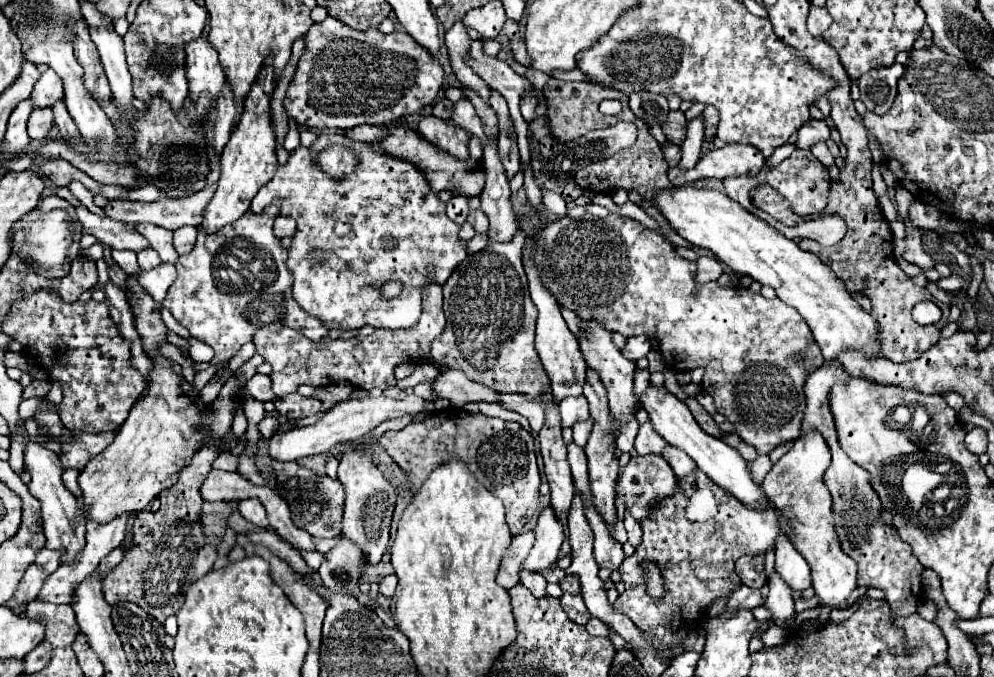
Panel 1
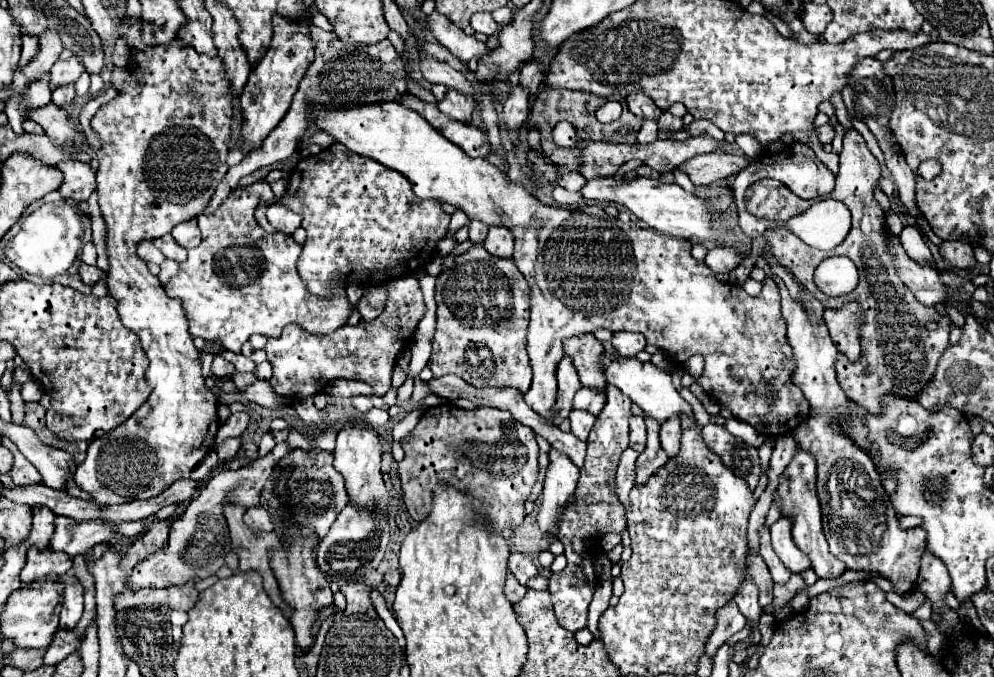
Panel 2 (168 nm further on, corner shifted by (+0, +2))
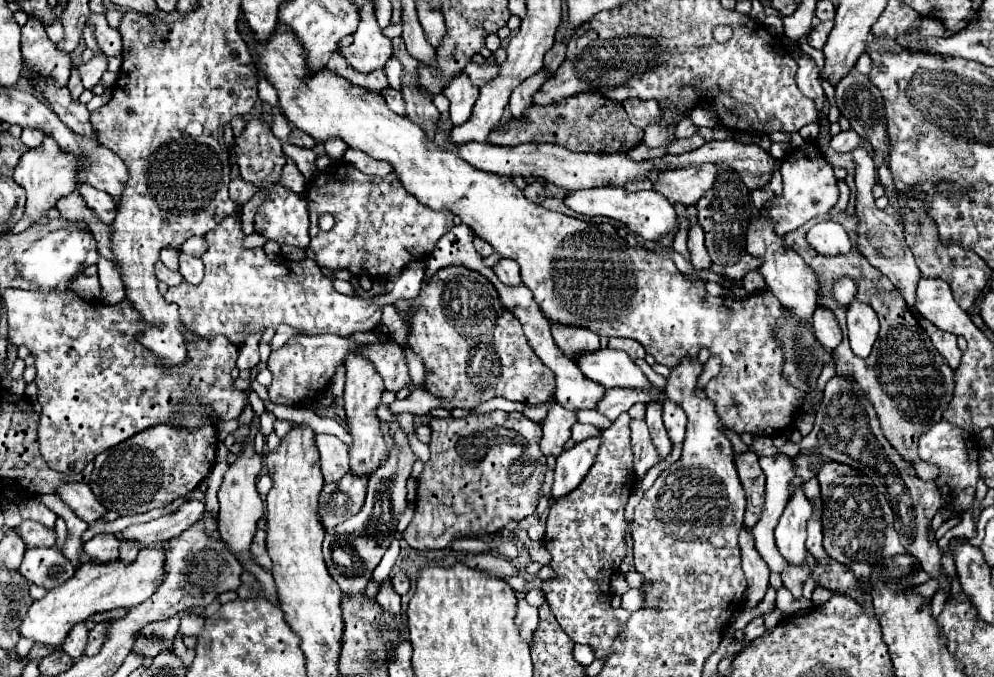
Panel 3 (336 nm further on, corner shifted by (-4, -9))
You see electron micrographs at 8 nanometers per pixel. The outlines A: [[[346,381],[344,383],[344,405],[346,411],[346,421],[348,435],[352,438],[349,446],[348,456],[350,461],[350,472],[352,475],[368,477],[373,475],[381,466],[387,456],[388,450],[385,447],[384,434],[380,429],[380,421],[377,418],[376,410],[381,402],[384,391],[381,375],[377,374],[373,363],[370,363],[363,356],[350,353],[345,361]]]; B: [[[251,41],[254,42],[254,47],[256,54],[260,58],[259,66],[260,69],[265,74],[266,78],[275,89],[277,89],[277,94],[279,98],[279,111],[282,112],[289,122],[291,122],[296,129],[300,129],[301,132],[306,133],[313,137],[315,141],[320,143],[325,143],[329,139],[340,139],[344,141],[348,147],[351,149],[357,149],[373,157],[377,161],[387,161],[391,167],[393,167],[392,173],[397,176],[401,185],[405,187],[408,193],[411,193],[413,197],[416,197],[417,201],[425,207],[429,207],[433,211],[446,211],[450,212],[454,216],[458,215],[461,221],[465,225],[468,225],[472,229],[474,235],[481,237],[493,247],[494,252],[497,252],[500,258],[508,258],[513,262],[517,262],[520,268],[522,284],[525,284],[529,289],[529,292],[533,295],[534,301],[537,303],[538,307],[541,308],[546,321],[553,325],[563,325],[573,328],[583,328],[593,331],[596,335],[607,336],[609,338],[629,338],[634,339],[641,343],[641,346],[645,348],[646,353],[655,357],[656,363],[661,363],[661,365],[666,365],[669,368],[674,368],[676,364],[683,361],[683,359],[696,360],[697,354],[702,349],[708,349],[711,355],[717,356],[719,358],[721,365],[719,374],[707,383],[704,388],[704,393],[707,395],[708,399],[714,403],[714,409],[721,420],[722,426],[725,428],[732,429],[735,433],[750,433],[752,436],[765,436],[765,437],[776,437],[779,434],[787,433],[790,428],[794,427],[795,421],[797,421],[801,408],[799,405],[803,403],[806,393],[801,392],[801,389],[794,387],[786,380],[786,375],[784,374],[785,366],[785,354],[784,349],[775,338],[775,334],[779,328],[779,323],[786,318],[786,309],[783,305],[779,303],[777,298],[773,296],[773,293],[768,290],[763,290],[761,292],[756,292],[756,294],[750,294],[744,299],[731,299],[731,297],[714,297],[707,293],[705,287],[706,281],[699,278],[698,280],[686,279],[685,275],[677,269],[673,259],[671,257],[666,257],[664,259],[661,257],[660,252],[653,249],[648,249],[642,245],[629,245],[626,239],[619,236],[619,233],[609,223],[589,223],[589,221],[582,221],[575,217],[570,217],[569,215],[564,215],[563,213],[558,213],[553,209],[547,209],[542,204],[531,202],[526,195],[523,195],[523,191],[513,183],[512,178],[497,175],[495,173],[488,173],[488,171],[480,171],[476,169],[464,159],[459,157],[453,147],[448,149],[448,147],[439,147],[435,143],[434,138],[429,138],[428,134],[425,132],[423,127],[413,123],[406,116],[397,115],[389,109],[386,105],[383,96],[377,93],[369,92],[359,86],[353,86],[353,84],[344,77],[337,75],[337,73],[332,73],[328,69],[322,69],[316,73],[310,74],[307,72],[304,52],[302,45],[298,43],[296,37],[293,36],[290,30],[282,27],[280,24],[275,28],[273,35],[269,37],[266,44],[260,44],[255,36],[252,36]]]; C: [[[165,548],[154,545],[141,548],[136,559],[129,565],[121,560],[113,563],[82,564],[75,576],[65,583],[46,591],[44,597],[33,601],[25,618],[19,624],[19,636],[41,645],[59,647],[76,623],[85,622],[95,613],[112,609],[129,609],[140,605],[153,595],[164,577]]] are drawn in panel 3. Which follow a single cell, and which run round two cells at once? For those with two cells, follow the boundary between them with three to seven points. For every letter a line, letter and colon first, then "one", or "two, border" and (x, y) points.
A: one
B: one
C: one

